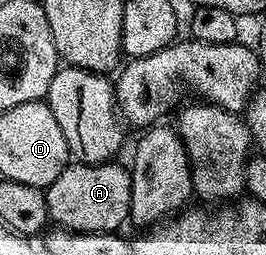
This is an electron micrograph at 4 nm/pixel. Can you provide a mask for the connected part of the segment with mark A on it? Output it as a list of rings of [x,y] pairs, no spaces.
[[[70,163],[45,190],[45,202],[50,218],[58,226],[74,233],[113,233],[124,221],[130,220],[131,183],[130,170],[118,163],[87,165]]]

